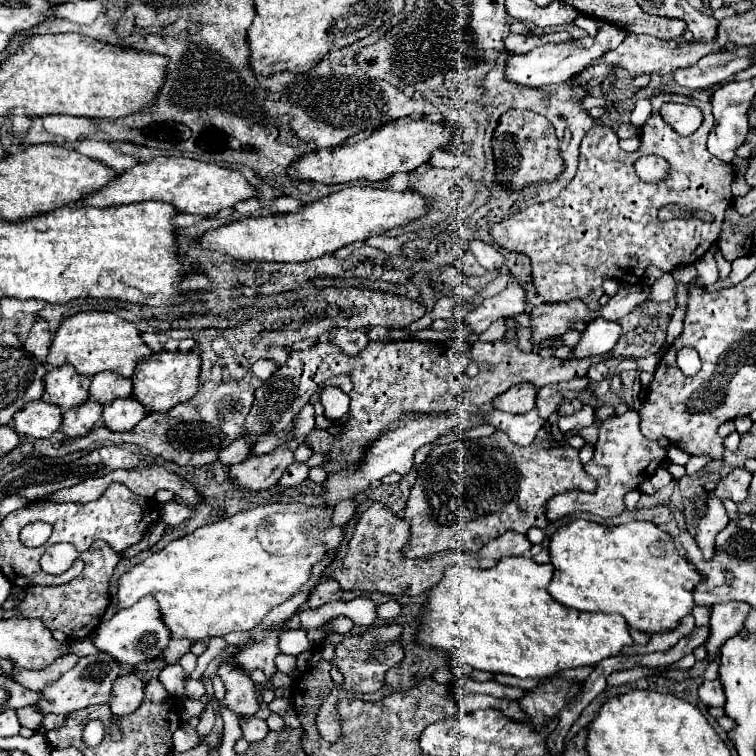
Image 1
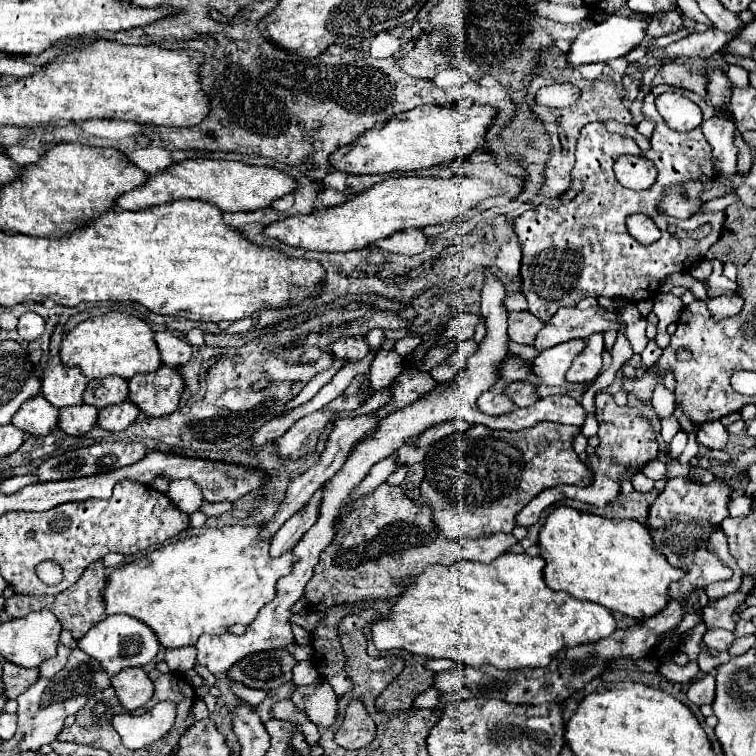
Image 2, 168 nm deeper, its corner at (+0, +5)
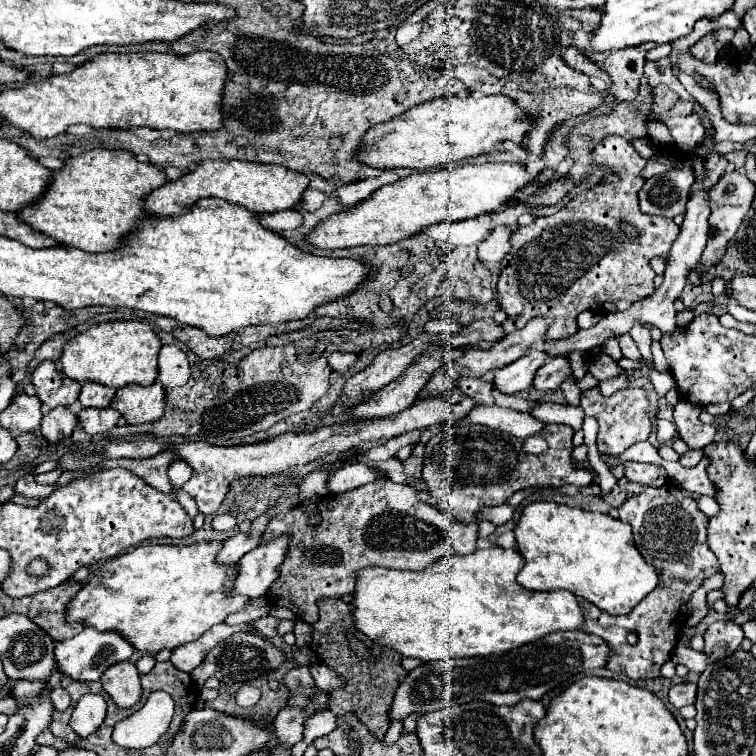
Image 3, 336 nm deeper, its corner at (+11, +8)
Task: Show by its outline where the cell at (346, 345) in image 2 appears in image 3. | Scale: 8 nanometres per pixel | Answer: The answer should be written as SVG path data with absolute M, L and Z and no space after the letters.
M336 352L336 354L332 354L330 358L328 358L328 362L330 362L330 368L334 370L334 372L346 372L350 366L354 366L354 362L358 360L358 356L356 354L350 354L350 352Z

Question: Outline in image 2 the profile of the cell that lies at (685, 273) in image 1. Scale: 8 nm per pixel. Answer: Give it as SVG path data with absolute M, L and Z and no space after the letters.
M719 295L719 297L707 297L705 305L707 305L711 317L719 323L723 319L737 315L743 307L743 299L739 295Z

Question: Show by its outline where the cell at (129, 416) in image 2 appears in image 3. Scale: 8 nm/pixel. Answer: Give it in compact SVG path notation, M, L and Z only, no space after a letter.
M84 408L78 414L78 422L86 434L102 434L112 426L116 426L118 420L120 420L120 414L114 408L104 408L104 410Z

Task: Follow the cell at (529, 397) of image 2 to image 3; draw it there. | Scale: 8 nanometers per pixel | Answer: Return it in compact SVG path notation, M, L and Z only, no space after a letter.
M464 378L460 384L452 384L454 388L462 390L462 394L470 396L476 404L492 404L492 382L484 378Z

